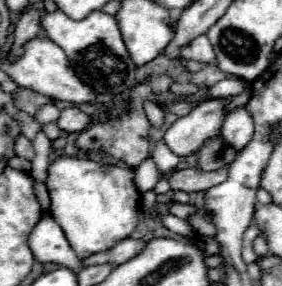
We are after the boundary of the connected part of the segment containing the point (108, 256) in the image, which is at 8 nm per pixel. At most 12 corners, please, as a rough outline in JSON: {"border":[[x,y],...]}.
{"border":[[124,238],[114,248],[92,254],[84,266],[124,264],[144,250],[146,242]]}

